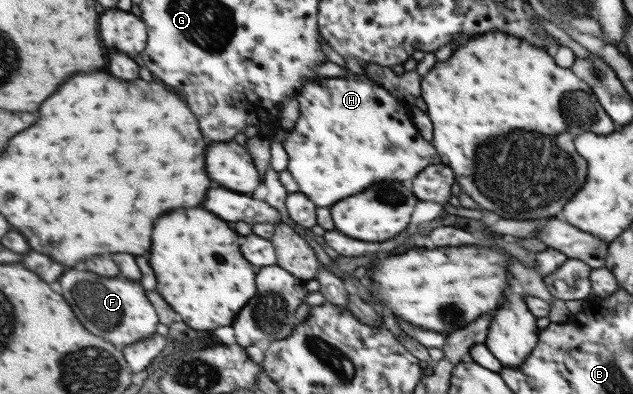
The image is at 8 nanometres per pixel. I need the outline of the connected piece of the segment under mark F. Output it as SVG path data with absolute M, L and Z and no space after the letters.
M71 269L61 277L61 287L65 299L71 303L71 307L75 307L79 319L83 319L83 325L91 333L115 345L131 346L158 333L159 315L153 303L149 301L147 291L131 279L125 277L109 279L91 271Z

